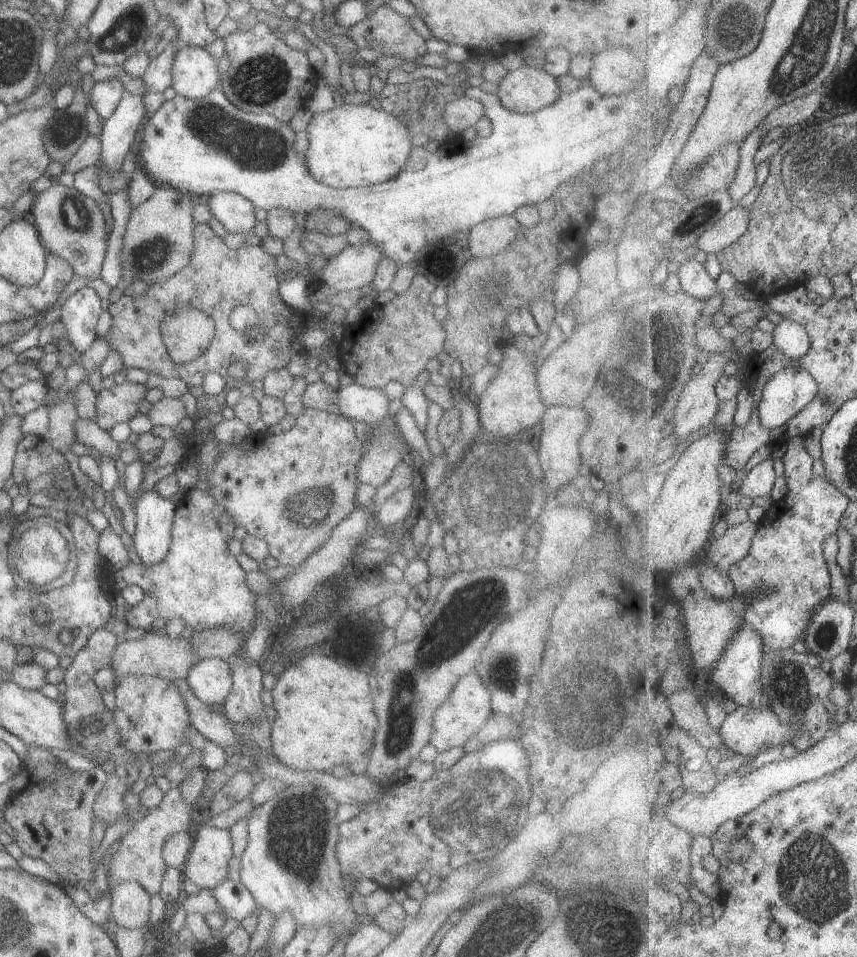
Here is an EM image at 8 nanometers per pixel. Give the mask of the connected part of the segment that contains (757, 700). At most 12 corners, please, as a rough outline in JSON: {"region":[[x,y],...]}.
{"region":[[743,626],[709,679],[737,706],[761,708],[766,652]]}

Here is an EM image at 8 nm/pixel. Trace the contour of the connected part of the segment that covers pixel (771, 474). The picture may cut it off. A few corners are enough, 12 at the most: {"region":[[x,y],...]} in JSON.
{"region":[[773,458],[752,464],[740,494],[755,500],[774,496]]}

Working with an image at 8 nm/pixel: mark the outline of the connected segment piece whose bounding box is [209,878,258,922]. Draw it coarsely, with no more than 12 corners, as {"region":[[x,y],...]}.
{"region":[[225,878],[209,893],[223,913],[241,922],[258,911],[239,882]]}

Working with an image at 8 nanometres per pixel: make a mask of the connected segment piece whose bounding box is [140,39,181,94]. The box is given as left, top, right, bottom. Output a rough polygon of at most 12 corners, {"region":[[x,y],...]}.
{"region":[[168,42],[140,77],[142,94],[171,85],[169,70],[180,47]]}

